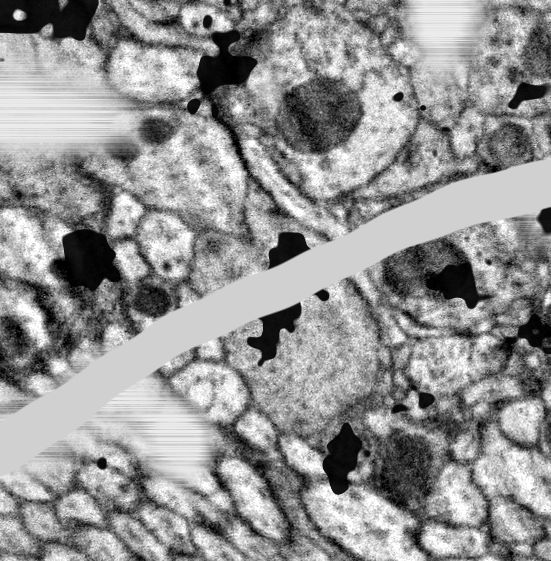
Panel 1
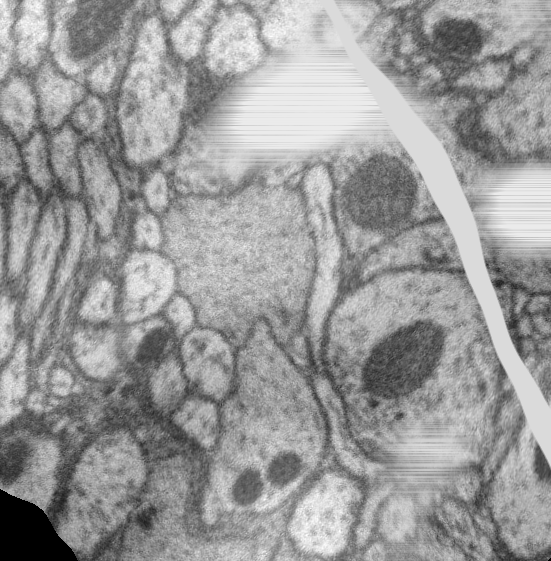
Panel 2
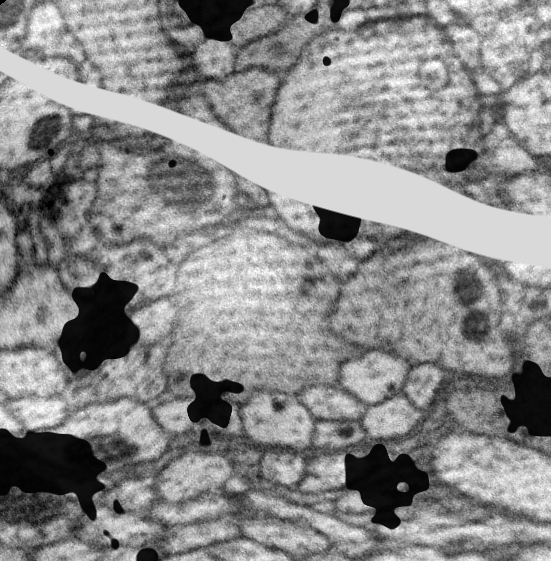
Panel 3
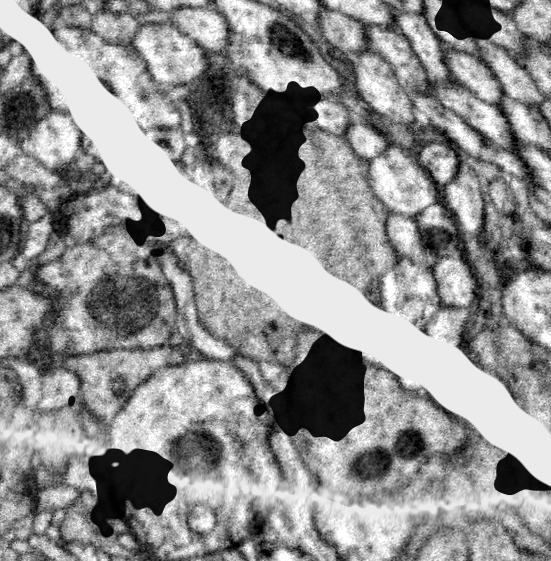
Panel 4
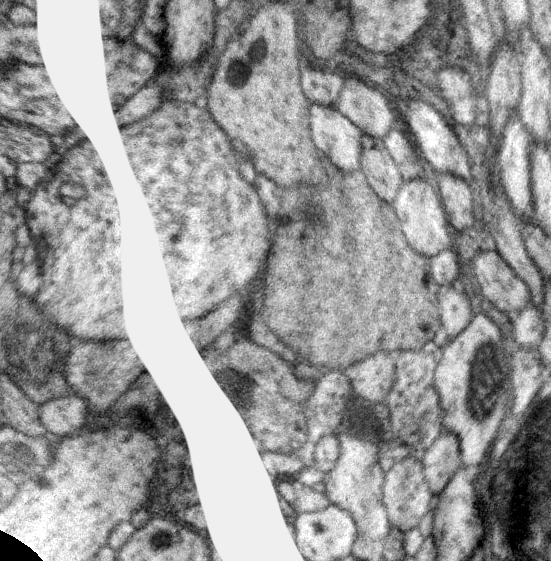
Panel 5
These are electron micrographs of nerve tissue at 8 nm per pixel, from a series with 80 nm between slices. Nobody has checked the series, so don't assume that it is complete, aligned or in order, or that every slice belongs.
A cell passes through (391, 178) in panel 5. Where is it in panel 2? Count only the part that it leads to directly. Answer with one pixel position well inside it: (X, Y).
(180, 309)

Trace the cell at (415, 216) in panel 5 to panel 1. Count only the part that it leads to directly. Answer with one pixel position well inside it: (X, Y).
(218, 394)

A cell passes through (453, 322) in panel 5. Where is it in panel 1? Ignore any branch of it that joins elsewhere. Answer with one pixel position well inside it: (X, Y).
(309, 463)

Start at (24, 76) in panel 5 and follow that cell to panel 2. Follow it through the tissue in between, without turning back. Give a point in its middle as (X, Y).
(400, 517)

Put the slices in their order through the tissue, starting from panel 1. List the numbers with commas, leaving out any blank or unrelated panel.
1, 2, 4, 3, 5

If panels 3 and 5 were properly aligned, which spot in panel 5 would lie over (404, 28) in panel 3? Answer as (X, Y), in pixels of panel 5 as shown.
(38, 227)

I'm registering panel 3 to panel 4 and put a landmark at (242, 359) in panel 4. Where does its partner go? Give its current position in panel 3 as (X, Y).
(297, 239)

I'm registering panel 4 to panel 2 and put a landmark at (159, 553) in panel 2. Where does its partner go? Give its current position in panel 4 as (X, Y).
(541, 395)

